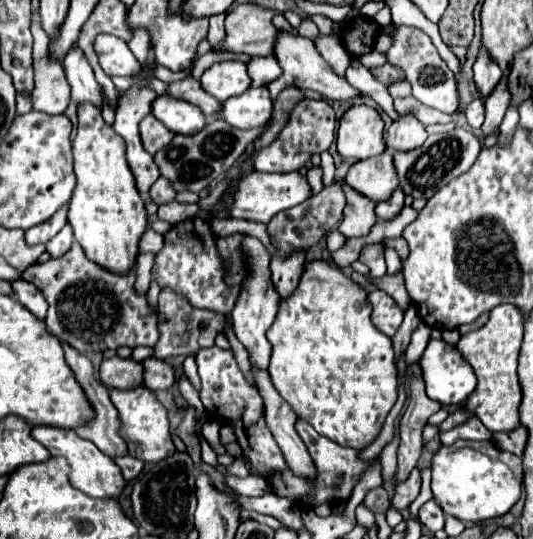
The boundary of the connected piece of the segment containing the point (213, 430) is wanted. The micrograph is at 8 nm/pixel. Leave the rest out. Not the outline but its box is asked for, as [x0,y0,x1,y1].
[202,421,226,455]

